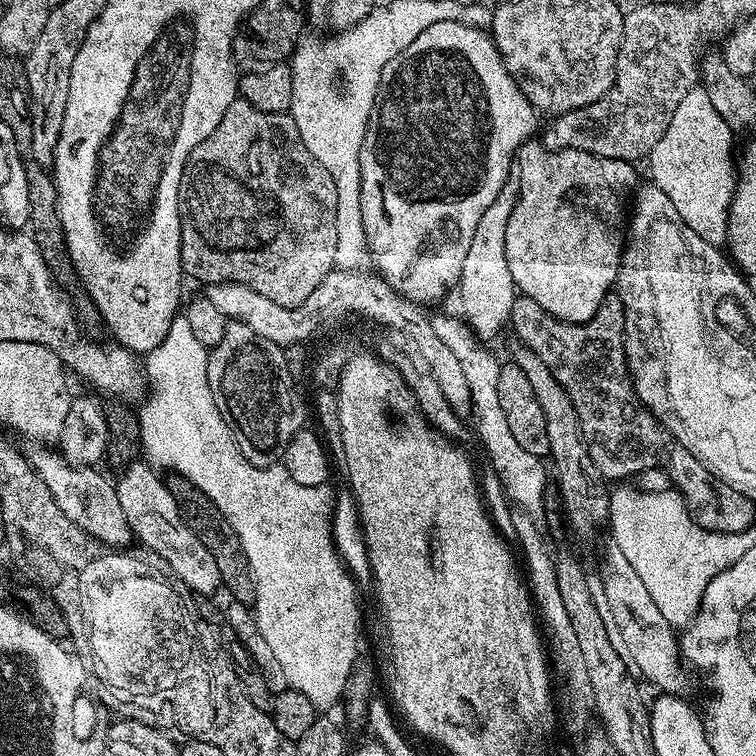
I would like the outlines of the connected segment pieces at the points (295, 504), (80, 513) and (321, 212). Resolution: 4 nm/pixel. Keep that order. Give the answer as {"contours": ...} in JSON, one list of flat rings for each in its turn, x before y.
{"contours":[[[177,314,173,318,170,322,170,330,166,330,166,338,162,342,158,342,158,346,154,346,154,350,147,352,146,399,142,404,144,409,138,412,138,423,140,425,138,439,142,445,143,455,148,455,146,457,147,463,153,469,161,470,160,468,165,468,168,472,176,471,177,473,172,473,175,473,179,479,194,482,194,486,198,486,198,490,202,490,202,494,206,494,206,498,210,498,210,502,214,502,214,506,218,506,218,510,222,510,226,522,230,522,234,534,238,534,238,538,242,542,246,562,252,571,252,581,256,587,254,613,257,626,261,630,263,637,266,638,267,645,271,647,271,652,278,658,279,665,282,666,283,673,286,674,289,689,306,694,307,698,310,698,318,710,332,708,335,704,337,707,338,701,343,697,344,687,350,678,352,668,358,663,356,643,360,640,360,604,356,601,356,584,348,577,348,572,344,569,344,564,340,561,339,554,336,553,336,540,332,537,331,487,322,484,318,486,298,486,298,482,294,482,294,478,290,478,290,474,284,467,255,468,245,458,236,444,236,437,232,434,231,426,222,418,222,414,214,402,214,394,210,390,210,378,208,377,208,354,209,349,204,348,202,342,198,342,194,329,191,328,188,317,184,314]],[[36,446,33,447,36,448,33,450,33,452,29,451,27,453,27,458,32,463,32,469,35,470,35,472,38,474,38,478,42,478,42,482,46,482,46,490,50,490,50,494,54,494,54,500,58,502,58,508,62,510,62,514,66,514,66,518,70,518,70,522,74,522,77,524,78,527,83,530,86,534,90,534,95,538,95,540,99,540,101,545,107,546,109,549,116,550,124,550,127,549,129,546,128,543,133,543,134,537,132,535,132,530,130,528,130,522,126,520,126,514,122,512,122,505,118,502,118,492,116,490,116,485,113,483,113,481,110,479,107,480,106,477,103,476,102,473,96,472,100,471,97,470,95,467,92,466,77,466,74,464,69,464,67,460,64,459,63,456,60,455,59,451,53,450,51,447,48,446]],[[242,98,230,102,226,114,222,114,222,122,214,126,214,134,194,150,190,150,190,158,184,167,180,183,180,261,189,277,201,280,204,286,218,283,241,283,251,290,270,298,282,307,298,307,309,298,325,276,336,268,338,254,338,190,334,190,334,178,306,150,302,138,298,134,298,126,293,122,288,112,267,112,250,106]]]}

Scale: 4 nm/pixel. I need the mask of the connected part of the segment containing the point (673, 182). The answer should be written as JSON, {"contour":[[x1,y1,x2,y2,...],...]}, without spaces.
{"contour":[[697,86,688,91,686,98,682,98,682,102,678,102,678,110,674,110,674,118,670,118,670,126,666,126,666,134,662,134,662,138,658,138,654,150,648,153,646,157,648,172,652,175,649,176,651,183,656,184,658,190,662,190,662,194,666,194,666,198,670,198,670,202,676,211,675,219,688,226,694,234,698,234,706,242,717,246,723,245,728,235,728,206,736,189,736,166,734,163,734,148,732,152,732,140,734,140,734,133,726,126,726,122,722,122,722,114,718,114,718,110,714,110,714,105,710,102,710,97,706,95,704,87]]}

